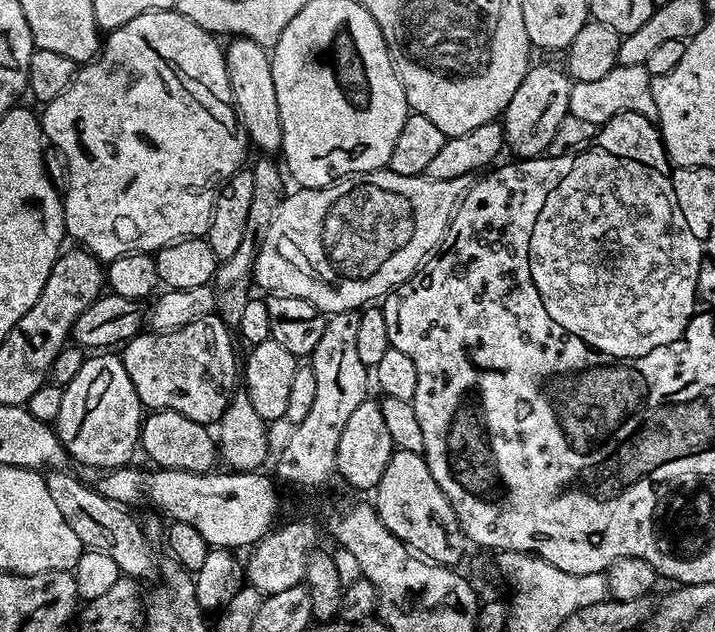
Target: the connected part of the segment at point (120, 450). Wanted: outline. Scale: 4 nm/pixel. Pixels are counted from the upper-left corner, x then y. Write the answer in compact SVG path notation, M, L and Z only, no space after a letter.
M92 354L85 359L82 370L74 374L71 382L63 385L62 410L58 410L58 418L54 421L56 435L60 437L62 446L69 457L88 468L111 470L123 468L135 452L140 442L140 425L142 423L142 405L134 390L134 382L130 382L130 374L126 374L123 359L116 354Z

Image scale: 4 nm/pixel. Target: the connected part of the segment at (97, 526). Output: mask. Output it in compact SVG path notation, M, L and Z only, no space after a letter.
M52 470L44 476L44 481L46 490L50 490L54 502L58 505L58 510L62 510L62 518L66 518L70 530L78 534L85 549L114 558L125 577L137 582L159 581L162 564L161 561L156 561L156 552L152 549L153 541L144 531L141 521L135 520L125 505L106 499L91 483L83 484L78 477L71 476L70 473L68 470Z

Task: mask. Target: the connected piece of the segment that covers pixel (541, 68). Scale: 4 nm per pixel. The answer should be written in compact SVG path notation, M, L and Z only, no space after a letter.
M536 63L529 67L518 90L514 90L514 98L510 98L502 113L504 142L507 151L513 152L513 157L535 160L537 156L547 153L550 142L554 142L554 133L557 132L562 118L569 115L573 85L563 67L555 68L552 64Z

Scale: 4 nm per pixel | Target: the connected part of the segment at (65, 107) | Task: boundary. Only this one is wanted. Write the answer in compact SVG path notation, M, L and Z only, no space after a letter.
M151 12L138 14L138 18L130 18L126 26L111 29L103 37L102 47L93 60L88 61L77 71L70 86L58 98L43 105L40 126L44 130L44 139L60 156L63 157L66 169L68 189L63 189L64 231L72 236L79 247L89 251L101 262L118 258L131 252L155 253L175 240L190 240L207 237L208 227L212 221L212 206L225 182L241 171L244 155L250 152L250 141L240 125L240 115L232 103L230 78L226 74L224 48L221 41L212 33L202 30L202 26L194 26L190 18L170 12Z

